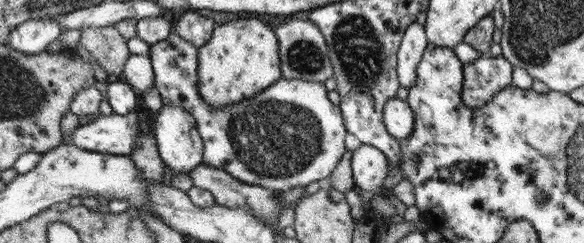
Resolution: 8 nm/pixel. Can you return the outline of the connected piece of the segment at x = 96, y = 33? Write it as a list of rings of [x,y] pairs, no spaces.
[[[114,26],[85,28],[81,30],[81,36],[86,50],[95,56],[96,62],[107,74],[118,75],[122,72],[130,53],[126,40]]]

